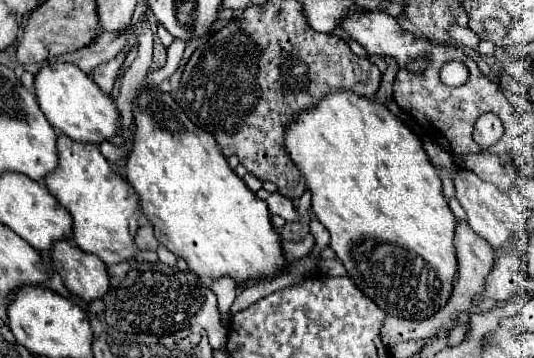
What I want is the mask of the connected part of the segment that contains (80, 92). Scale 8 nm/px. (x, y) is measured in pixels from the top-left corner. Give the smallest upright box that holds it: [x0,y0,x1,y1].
[34,61,118,143]

